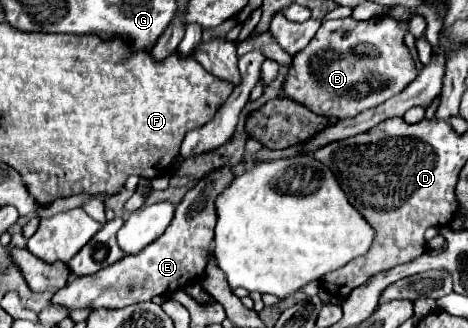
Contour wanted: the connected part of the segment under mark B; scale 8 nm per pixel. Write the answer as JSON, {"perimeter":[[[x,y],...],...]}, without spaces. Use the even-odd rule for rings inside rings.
{"perimeter":[[[377,16],[367,22],[359,22],[349,18],[341,20],[329,20],[323,22],[313,40],[307,44],[305,50],[295,54],[293,66],[287,74],[287,80],[283,84],[283,94],[303,106],[307,106],[311,112],[327,118],[351,118],[363,110],[369,110],[373,106],[383,104],[393,94],[399,94],[409,82],[417,78],[415,60],[411,56],[409,46],[405,44],[407,28],[403,28],[397,20],[391,16]]]}

